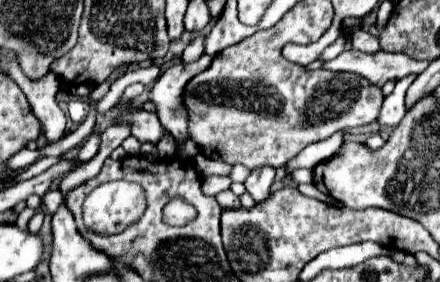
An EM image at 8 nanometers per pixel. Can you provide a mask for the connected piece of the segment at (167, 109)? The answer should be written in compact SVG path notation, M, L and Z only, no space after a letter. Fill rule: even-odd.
M202 55L198 61L184 65L176 63L168 67L150 91L150 101L156 105L162 126L168 130L180 145L189 138L188 113L184 108L184 85L196 75L208 69L212 57Z

